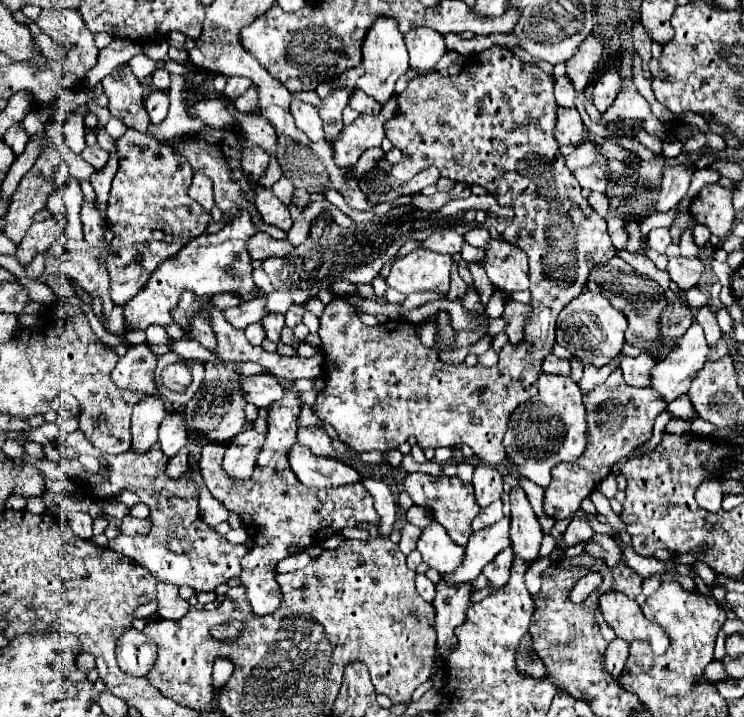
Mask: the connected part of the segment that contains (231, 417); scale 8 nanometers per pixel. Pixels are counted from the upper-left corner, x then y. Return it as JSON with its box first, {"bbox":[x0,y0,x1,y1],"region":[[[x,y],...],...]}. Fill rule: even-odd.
{"bbox":[184,361,246,443],"region":[[[204,361],[206,367],[206,377],[202,387],[196,391],[196,395],[188,401],[184,409],[184,419],[188,423],[190,433],[202,433],[208,437],[212,443],[222,443],[244,431],[246,425],[246,415],[244,415],[244,395],[238,387],[240,375],[234,371],[232,363],[210,363]]]}

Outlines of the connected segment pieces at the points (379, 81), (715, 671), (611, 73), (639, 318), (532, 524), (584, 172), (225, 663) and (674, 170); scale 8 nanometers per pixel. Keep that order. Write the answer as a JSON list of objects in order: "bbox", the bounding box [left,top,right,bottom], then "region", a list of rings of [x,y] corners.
[{"bbox":[358,17,408,103],"region":[[[378,17],[372,27],[368,29],[364,43],[362,43],[362,67],[364,75],[358,79],[358,89],[362,89],[366,95],[374,97],[378,103],[386,103],[390,95],[394,95],[394,83],[396,79],[408,71],[408,51],[404,45],[404,35],[398,29],[398,23],[392,17]]]},{"bbox":[694,660,727,685],"region":[[[713,660],[706,669],[704,669],[704,675],[696,677],[694,679],[694,685],[700,685],[700,683],[716,683],[720,679],[727,679],[726,673],[722,671],[722,665],[717,660]]]},{"bbox":[592,66,621,113],"region":[[[606,66],[600,74],[603,75],[599,78],[598,85],[594,87],[592,101],[594,101],[596,109],[600,113],[604,113],[614,103],[614,99],[618,95],[618,89],[621,86],[621,77],[618,66]]]},{"bbox":[588,257,666,345],"region":[[[614,257],[602,265],[596,265],[590,271],[588,277],[588,289],[590,291],[598,291],[602,293],[616,309],[620,309],[624,315],[628,315],[628,329],[626,329],[626,341],[630,345],[640,345],[640,341],[650,341],[658,337],[658,315],[662,313],[662,303],[666,303],[664,299],[664,291],[662,287],[648,275],[638,273],[636,269],[632,269],[628,263],[624,263],[622,259]]]},{"bbox":[510,489,544,563],"region":[[[522,489],[510,491],[510,505],[512,505],[510,539],[512,539],[514,555],[526,563],[534,563],[540,553],[540,545],[544,537],[538,517]]]},{"bbox":[574,165,608,193],"region":[[[598,165],[584,167],[584,169],[576,171],[574,175],[576,175],[578,183],[580,183],[584,189],[590,189],[590,191],[600,191],[600,193],[604,193],[604,191],[606,191],[608,179],[606,179],[606,173],[604,173]]]},{"bbox":[212,657,234,693],"region":[[[218,657],[214,659],[214,673],[212,673],[212,679],[214,679],[214,691],[218,693],[226,683],[228,679],[232,677],[234,673],[234,663],[226,657]]]},{"bbox":[656,163,696,211],"region":[[[682,163],[682,165],[672,165],[664,169],[664,177],[662,177],[662,187],[658,191],[658,203],[656,209],[658,211],[668,211],[672,209],[678,201],[682,201],[688,193],[690,187],[690,179],[694,175],[696,167]]]}]

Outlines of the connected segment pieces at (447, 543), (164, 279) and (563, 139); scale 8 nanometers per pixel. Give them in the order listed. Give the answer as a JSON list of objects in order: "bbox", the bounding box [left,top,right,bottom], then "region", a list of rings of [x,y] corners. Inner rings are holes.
[{"bbox":[418,521,466,573],"region":[[[432,521],[418,539],[418,551],[422,553],[424,563],[428,563],[438,573],[452,573],[462,565],[466,551],[464,547],[456,545],[452,539],[448,539],[446,529]]]},{"bbox":[124,215,258,331],"region":[[[240,215],[238,219],[232,219],[222,231],[210,235],[204,233],[200,237],[190,239],[174,257],[162,261],[158,269],[150,275],[146,287],[130,299],[130,303],[124,305],[124,319],[126,327],[144,331],[150,325],[166,327],[172,323],[172,311],[178,305],[184,291],[192,291],[196,299],[204,299],[210,295],[216,295],[220,291],[238,293],[242,301],[252,301],[258,291],[254,279],[252,279],[252,265],[250,255],[246,251],[246,243],[250,235],[254,235],[254,227],[250,223],[248,215]]]},{"bbox":[556,109,586,145],"region":[[[558,109],[558,123],[556,123],[556,139],[560,145],[578,145],[586,137],[586,127],[582,117],[576,109]]]}]

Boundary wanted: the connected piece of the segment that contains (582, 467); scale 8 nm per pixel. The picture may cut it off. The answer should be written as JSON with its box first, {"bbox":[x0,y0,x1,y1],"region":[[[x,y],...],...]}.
{"bbox":[544,369,668,519],"region":[[[616,369],[602,385],[584,393],[584,405],[588,423],[586,451],[572,463],[558,463],[552,471],[552,481],[544,491],[544,511],[556,519],[566,519],[570,513],[576,513],[582,501],[610,473],[616,461],[652,439],[654,419],[668,407],[668,401],[664,401],[654,389],[638,389],[628,385],[622,371]]]}

